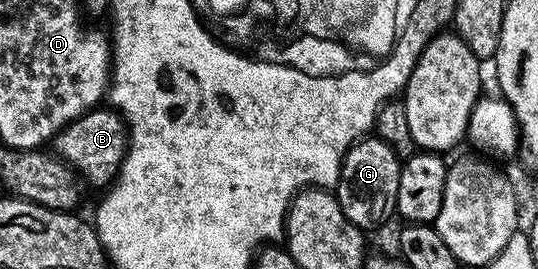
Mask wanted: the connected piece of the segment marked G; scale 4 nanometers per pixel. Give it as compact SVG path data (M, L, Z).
M365 135L349 147L334 192L342 207L342 215L361 231L373 231L394 217L401 164L402 158L392 150L390 143L375 135Z

